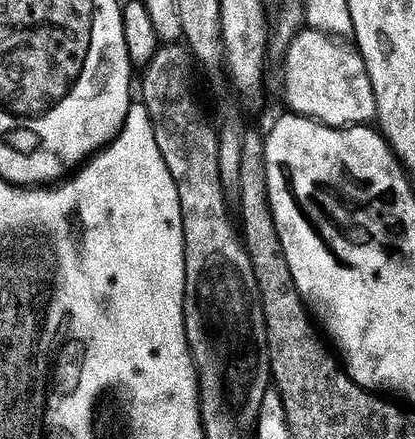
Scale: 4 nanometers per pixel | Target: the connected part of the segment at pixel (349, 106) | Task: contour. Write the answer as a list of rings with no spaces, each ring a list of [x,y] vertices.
[[[305,27],[283,54],[285,87],[283,97],[293,97],[288,108],[294,114],[311,117],[323,125],[348,127],[369,125],[377,120],[375,91],[367,67],[356,48],[346,42]]]

